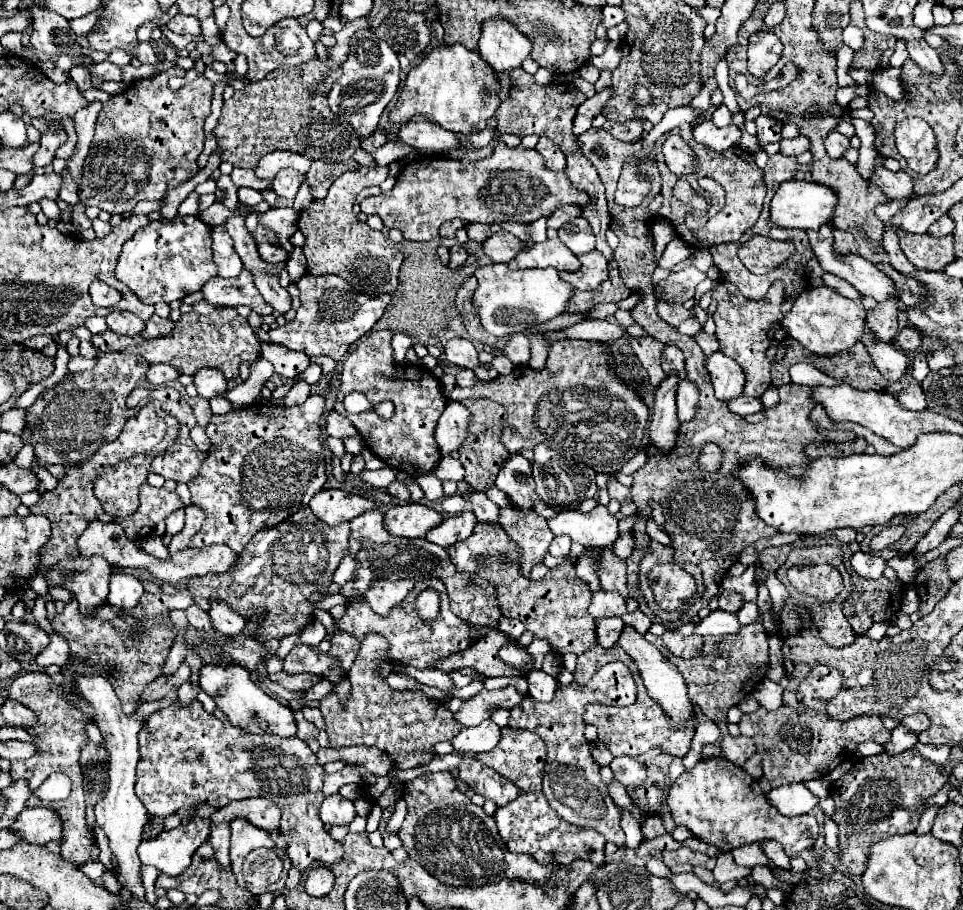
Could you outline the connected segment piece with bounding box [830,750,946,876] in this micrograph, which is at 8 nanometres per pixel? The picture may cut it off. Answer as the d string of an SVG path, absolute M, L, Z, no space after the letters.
M918 750L896 756L866 756L854 762L852 770L832 784L830 796L836 802L834 822L840 828L840 860L852 874L862 874L870 858L870 846L894 834L910 834L920 820L920 806L946 784L940 768L922 758Z

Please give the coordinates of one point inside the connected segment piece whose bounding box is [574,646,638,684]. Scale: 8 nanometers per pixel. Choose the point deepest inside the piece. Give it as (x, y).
(595, 658)

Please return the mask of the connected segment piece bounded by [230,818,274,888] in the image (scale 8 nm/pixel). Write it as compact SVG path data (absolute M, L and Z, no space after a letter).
M234 818L232 820L232 838L230 838L230 862L232 870L238 878L238 884L242 888L248 888L248 884L242 878L242 862L248 852L254 848L262 848L266 844L274 844L270 834L252 826L246 818Z

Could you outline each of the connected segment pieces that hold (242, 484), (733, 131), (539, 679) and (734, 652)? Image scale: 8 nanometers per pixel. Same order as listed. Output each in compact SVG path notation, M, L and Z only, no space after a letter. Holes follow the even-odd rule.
M310 394L300 406L268 406L252 404L248 408L232 410L222 416L212 416L206 432L212 440L212 448L202 462L198 476L188 482L192 492L192 504L204 510L204 524L192 538L190 548L206 548L208 544L228 544L234 552L244 550L252 536L264 528L272 528L288 520L298 510L306 508L310 498L322 490L326 482L324 446L320 442L320 416L324 412L324 398Z
M712 120L708 122L702 122L694 128L694 140L716 150L716 152L724 152L728 148L734 148L740 144L740 128L736 128L734 124L728 124L724 128L718 128L714 126Z
M532 670L526 680L530 684L530 696L538 702L550 702L558 690L558 680L544 670Z
M760 622L742 626L736 634L726 634L726 636L714 636L714 638L704 638L704 652L698 658L692 660L682 660L676 656L668 656L668 660L678 666L682 672L690 700L708 716L712 722L722 722L726 720L728 708L736 706L744 696L752 692L752 688L766 676L768 670L768 634ZM716 656L726 656L730 660L730 666L726 672L714 672L712 660Z

